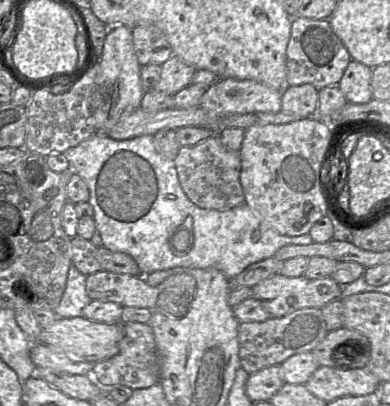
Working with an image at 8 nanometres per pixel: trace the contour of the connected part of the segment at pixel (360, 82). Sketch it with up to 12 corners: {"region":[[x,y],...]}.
{"region":[[351,59],[337,86],[348,102],[372,99],[372,68]]}

